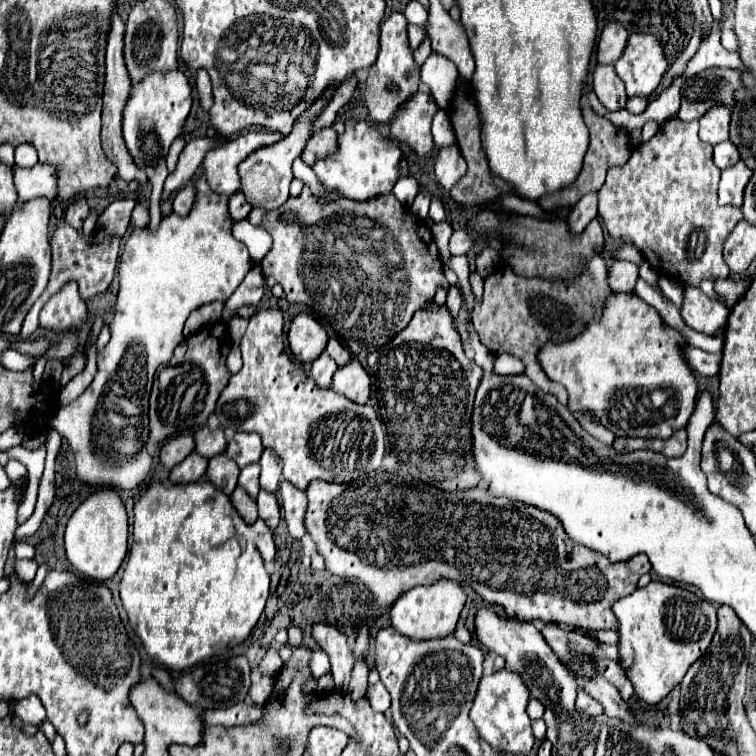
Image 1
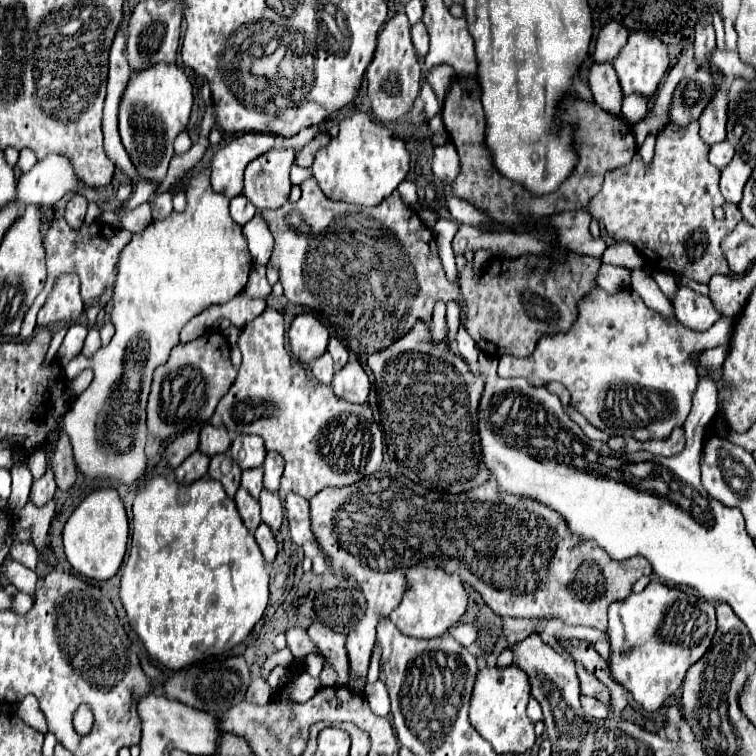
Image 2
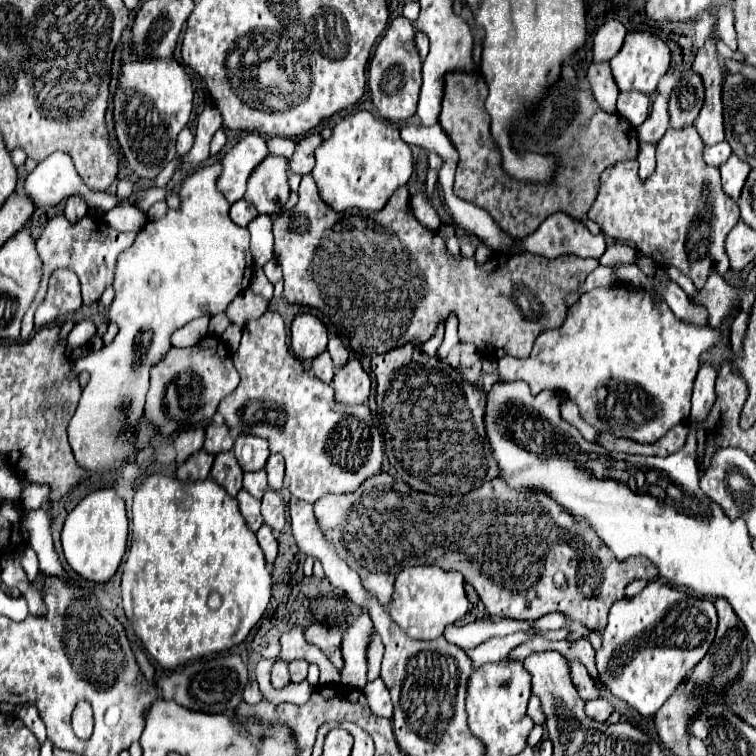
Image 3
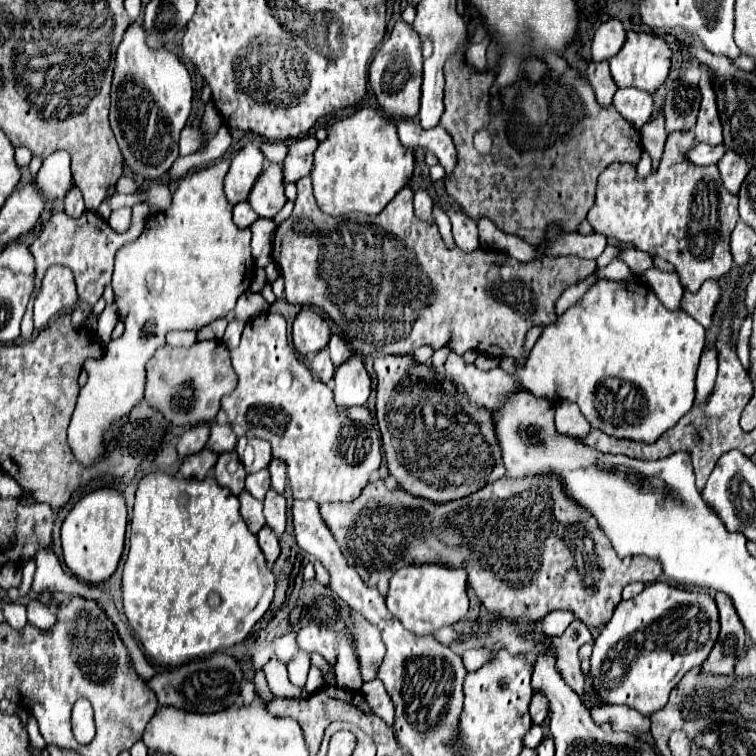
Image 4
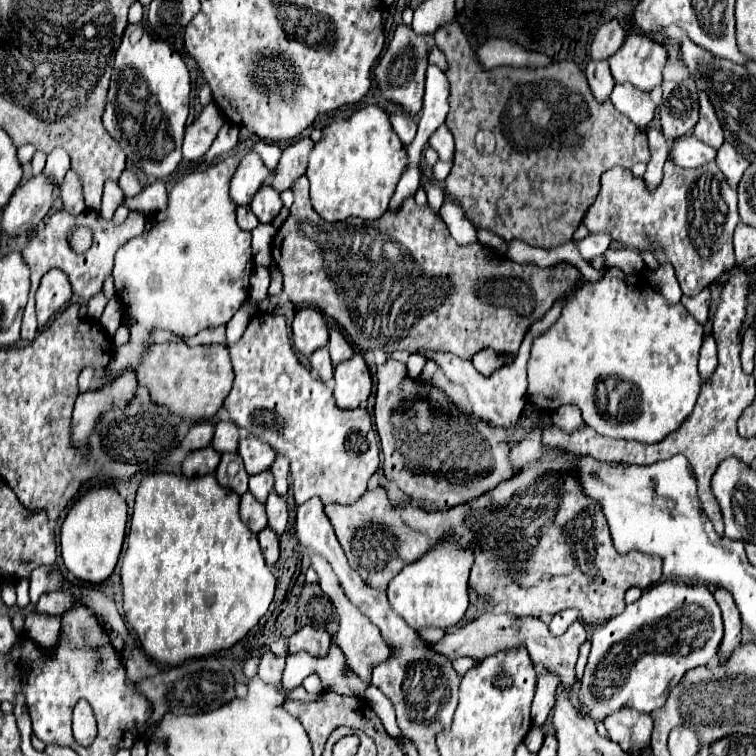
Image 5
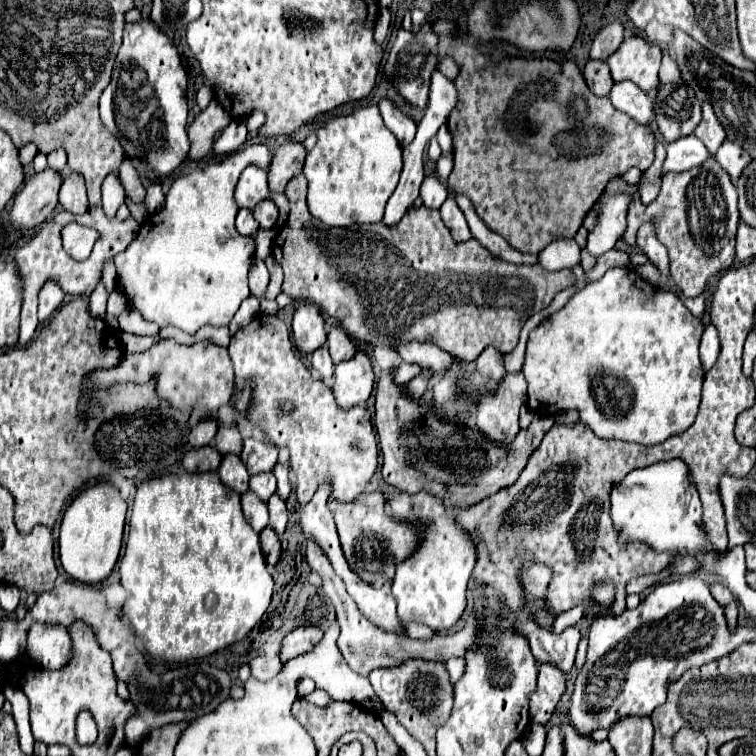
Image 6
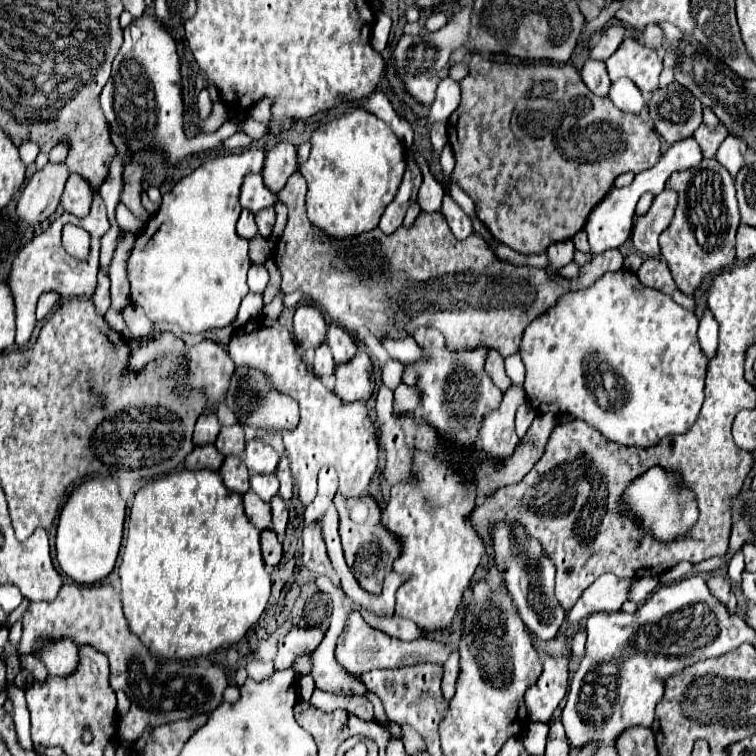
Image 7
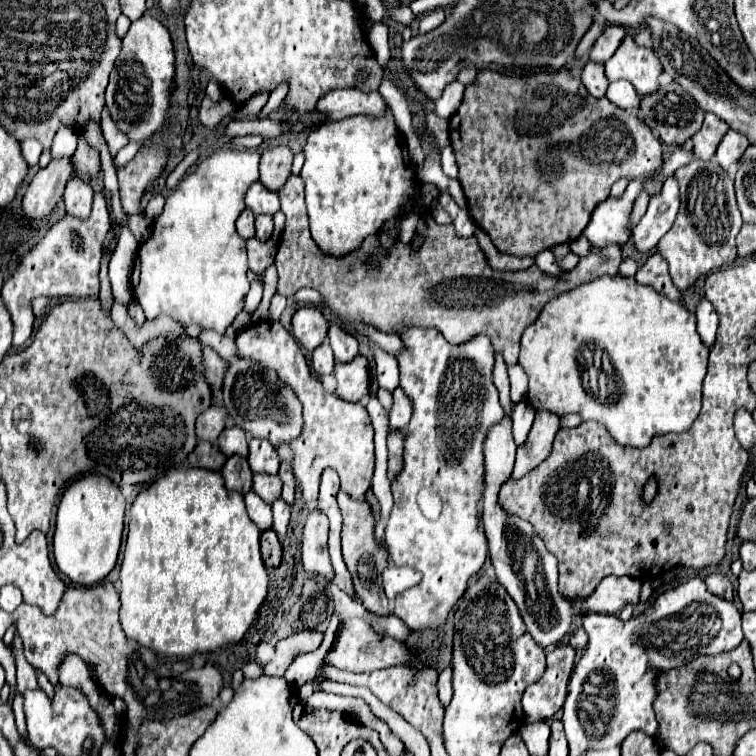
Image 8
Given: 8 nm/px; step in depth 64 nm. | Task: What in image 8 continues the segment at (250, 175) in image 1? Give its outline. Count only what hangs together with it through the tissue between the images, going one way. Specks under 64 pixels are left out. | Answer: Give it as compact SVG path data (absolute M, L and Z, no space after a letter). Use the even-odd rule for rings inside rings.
M260 214L256 216L256 238L260 240L268 240L270 234L274 230L274 222L272 222L272 216L268 214Z

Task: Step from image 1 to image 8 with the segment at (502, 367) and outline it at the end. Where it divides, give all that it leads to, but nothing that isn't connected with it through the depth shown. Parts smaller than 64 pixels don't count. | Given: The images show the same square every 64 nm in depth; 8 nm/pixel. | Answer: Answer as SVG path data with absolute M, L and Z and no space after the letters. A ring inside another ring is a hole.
M614 274L614 276L596 278L594 282L588 282L584 286L578 286L578 288L574 288L570 292L558 294L558 298L554 298L554 302L548 302L548 306L544 306L544 310L536 318L536 322L532 322L524 330L524 334L522 334L520 360L518 360L518 364L528 374L528 402L536 410L546 408L546 410L550 410L550 412L554 412L558 416L574 412L582 420L600 422L618 444L644 448L644 446L648 446L652 442L654 436L662 436L662 434L668 434L670 432L682 433L694 424L694 420L698 418L698 412L702 408L702 380L706 376L708 354L710 354L708 348L700 342L700 336L696 332L696 316L692 312L688 312L682 304L672 302L666 296L658 294L654 288L638 284L632 276Z

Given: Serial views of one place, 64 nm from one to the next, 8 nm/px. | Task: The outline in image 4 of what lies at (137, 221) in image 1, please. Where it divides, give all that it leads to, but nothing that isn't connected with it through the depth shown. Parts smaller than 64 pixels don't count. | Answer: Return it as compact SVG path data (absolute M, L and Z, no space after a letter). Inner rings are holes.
M120 208L120 210L114 210L108 218L108 224L116 230L116 232L126 232L132 224L132 208Z

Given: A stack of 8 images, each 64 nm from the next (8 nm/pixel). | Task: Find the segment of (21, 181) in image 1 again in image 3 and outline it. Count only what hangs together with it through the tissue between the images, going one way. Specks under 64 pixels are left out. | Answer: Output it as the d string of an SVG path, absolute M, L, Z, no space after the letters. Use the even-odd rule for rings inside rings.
M54 152L50 154L46 160L42 160L28 176L26 176L26 182L24 182L24 192L26 196L40 208L40 206L56 206L58 202L66 200L68 196L72 194L80 194L88 206L96 208L96 210L110 210L114 208L120 200L116 198L116 194L108 194L108 192L94 192L90 190L82 178L78 176L74 164L72 164L72 158L68 158L68 154L64 152Z

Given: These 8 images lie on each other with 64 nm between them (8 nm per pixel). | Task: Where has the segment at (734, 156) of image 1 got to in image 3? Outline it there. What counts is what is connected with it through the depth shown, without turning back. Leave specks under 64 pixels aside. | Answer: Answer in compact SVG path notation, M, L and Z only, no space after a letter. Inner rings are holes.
M720 142L720 144L704 148L704 160L710 166L722 166L730 156L732 156L732 148L728 142Z

